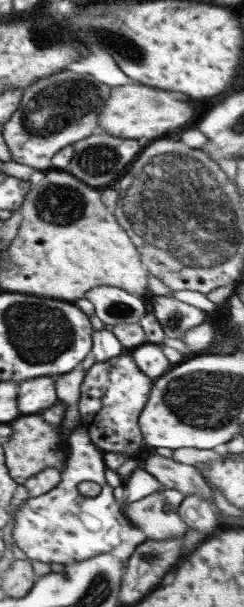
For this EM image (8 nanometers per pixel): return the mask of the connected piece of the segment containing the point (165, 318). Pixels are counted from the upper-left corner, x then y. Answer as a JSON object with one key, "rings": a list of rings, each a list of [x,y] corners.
{"rings":[[[152,293],[148,297],[152,299],[154,316],[162,325],[165,336],[183,338],[191,328],[208,320],[207,312],[176,299],[172,293],[162,296]]]}

